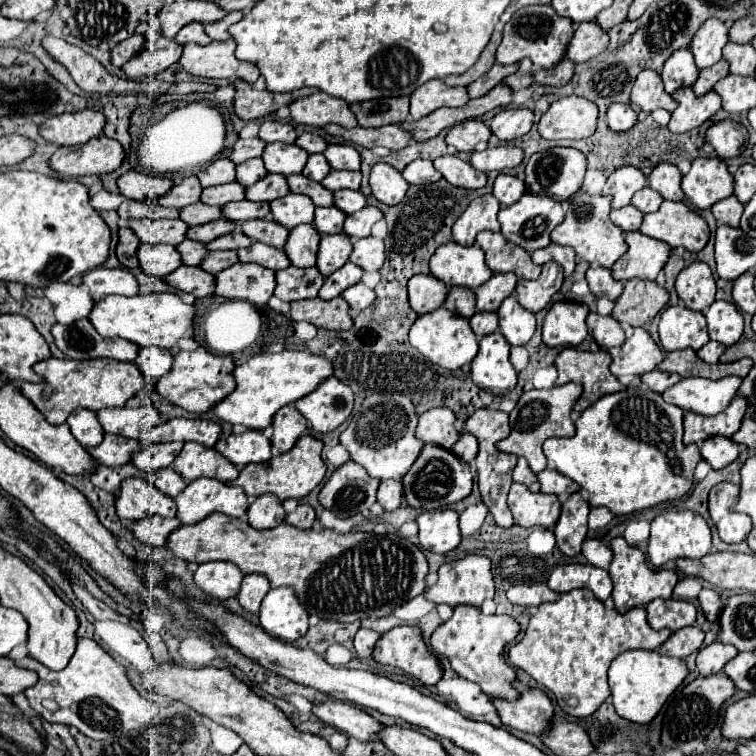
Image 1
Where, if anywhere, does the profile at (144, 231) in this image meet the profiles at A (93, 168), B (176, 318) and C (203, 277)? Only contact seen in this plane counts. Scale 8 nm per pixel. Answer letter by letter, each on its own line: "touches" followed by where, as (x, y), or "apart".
A: apart
B: apart
C: apart

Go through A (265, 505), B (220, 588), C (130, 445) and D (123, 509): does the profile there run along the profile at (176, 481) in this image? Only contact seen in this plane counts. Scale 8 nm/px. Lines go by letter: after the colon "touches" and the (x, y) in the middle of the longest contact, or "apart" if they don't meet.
A: apart
B: apart
C: apart
D: touches (163, 492)

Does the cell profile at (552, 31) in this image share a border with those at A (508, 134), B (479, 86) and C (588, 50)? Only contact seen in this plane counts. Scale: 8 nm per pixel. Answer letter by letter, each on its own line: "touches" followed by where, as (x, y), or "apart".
A: apart
B: touches (506, 65)
C: touches (569, 43)

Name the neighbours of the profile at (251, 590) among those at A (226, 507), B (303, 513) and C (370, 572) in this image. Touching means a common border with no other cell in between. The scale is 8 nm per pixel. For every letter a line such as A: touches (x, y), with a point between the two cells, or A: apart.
A: apart
B: apart
C: touches (261, 574)

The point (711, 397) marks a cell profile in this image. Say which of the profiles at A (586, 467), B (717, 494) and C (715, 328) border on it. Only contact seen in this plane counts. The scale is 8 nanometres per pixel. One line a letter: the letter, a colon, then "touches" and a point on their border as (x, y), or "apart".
A: touches (671, 403)
B: apart
C: apart

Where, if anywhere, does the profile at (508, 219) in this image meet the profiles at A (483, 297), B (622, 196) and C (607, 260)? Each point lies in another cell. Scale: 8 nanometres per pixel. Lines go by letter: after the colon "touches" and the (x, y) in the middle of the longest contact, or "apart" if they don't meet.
A: apart
B: apart
C: touches (556, 226)

